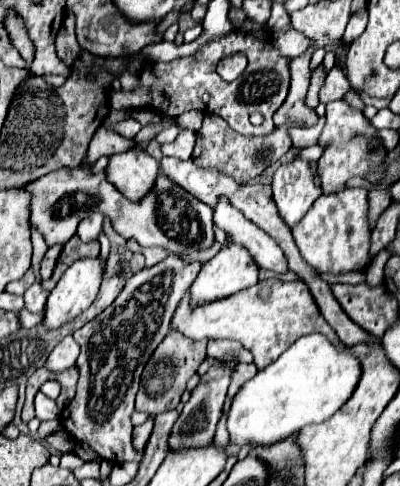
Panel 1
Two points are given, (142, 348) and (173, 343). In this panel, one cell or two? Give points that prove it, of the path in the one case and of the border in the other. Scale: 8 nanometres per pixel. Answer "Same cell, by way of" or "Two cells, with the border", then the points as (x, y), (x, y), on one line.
Two cells, with the border (135, 409), (135, 399), (139, 392), (142, 372), (148, 360), (152, 357), (154, 350), (156, 350), (160, 342), (164, 340), (171, 330)

